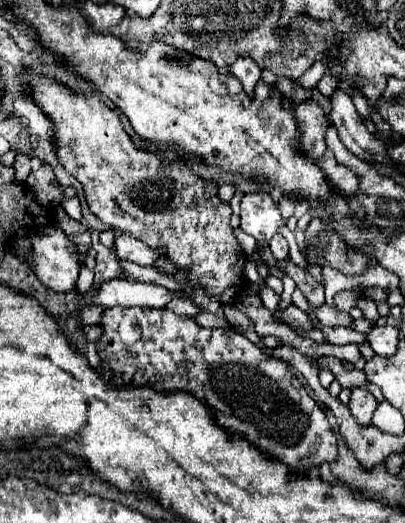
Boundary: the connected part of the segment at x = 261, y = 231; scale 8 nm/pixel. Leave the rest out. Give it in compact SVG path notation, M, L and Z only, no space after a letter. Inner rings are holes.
M258 190L252 194L244 194L240 208L242 208L240 228L246 234L254 236L258 242L264 242L264 244L268 244L274 234L280 234L290 242L290 248L296 252L294 232L288 230L278 210L278 204L272 200L270 192Z

